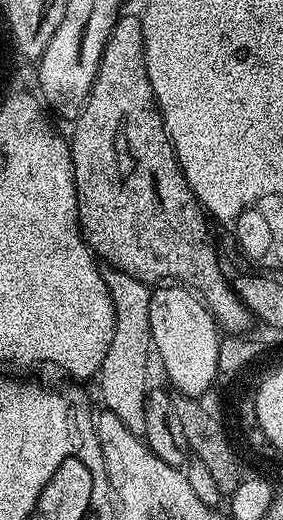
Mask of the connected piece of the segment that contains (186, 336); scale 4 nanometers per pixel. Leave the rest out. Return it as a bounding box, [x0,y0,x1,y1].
[151,282,221,398]

